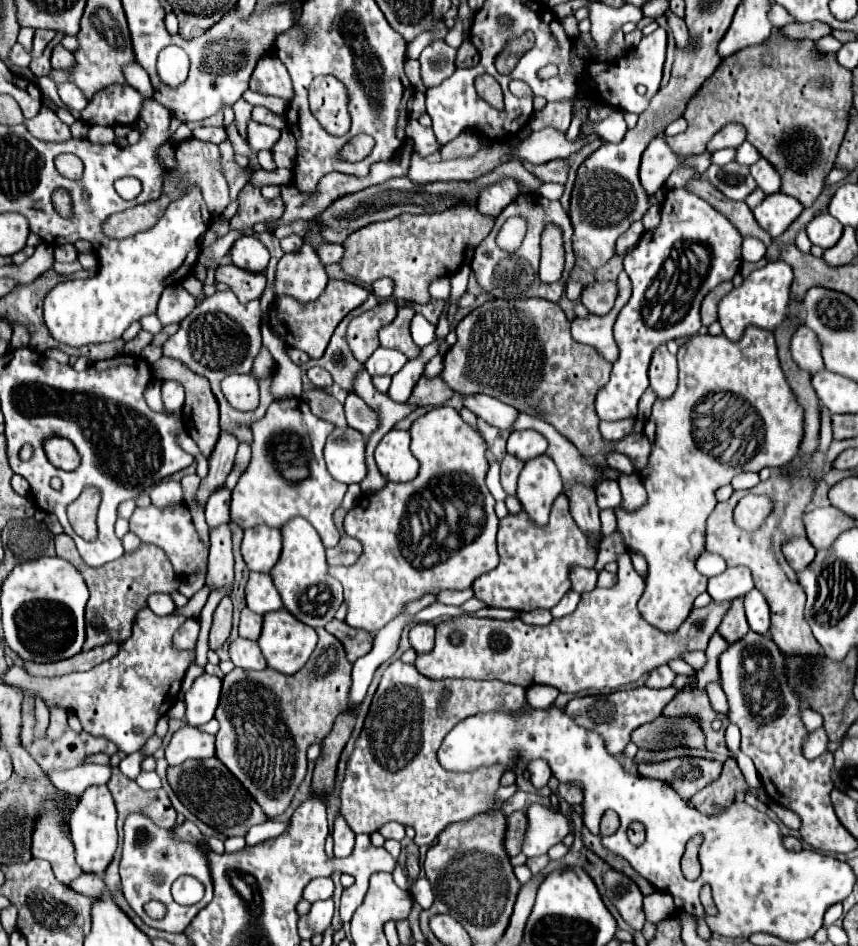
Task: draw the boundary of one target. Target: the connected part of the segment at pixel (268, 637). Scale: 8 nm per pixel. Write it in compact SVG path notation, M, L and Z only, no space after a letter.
M279 609L279 611L271 611L263 617L263 631L261 631L261 637L257 643L267 661L267 667L277 669L279 673L285 673L285 675L295 675L309 661L311 653L315 651L317 633L313 627L295 619L289 611Z

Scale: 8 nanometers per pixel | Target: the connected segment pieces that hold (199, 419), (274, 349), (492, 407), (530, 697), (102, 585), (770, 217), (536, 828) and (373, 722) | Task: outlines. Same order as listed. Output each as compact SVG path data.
M161 357L159 361L155 361L151 365L151 371L153 371L153 377L155 379L173 379L177 383L181 383L185 387L185 405L183 405L183 423L185 423L185 431L189 433L189 437L197 443L199 451L209 459L209 455L213 453L213 447L217 445L217 437L219 437L219 405L217 405L217 399L213 397L211 393L211 387L209 387L209 381L201 375L195 375L193 371L189 371L183 363L175 361L175 359L167 359L167 357Z
M269 321L263 323L261 327L261 333L263 333L263 345L271 351L273 359L277 361L277 371L273 375L275 379L275 387L273 387L273 395L277 399L281 397L301 397L301 373L299 373L299 367L289 359L287 351L285 351L285 345L279 345L279 337L273 333Z
M463 395L461 403L479 419L497 429L511 429L513 421L517 419L517 409L501 403L499 399L493 399L491 395Z
M533 685L531 689L527 689L527 701L531 707L537 707L537 709L545 709L545 707L553 705L557 695L559 695L559 691L549 685Z
M65 533L57 535L55 547L59 557L63 557L65 561L73 563L79 569L79 573L83 575L91 591L91 597L87 601L87 611L85 611L87 639L83 649L93 649L113 641L117 643L125 641L131 635L131 625L137 611L147 607L147 597L153 593L173 593L179 587L177 575L173 571L173 565L169 563L169 557L157 545L151 545L151 543L141 543L137 551L125 553L121 559L115 559L95 569L85 565L81 555L77 555L77 547L69 535Z
M773 193L767 195L765 201L753 209L753 215L759 227L765 229L773 239L777 239L801 215L801 211L803 207L797 199L783 193Z
M531 805L521 853L527 857L545 855L547 849L561 843L567 833L567 819L561 813L551 813L549 807L543 805Z
M393 661L373 695L373 703L365 717L365 725L355 741L355 749L347 759L347 769L341 785L341 813L355 833L373 833L389 821L411 825L415 829L415 845L429 845L433 839L453 821L465 821L481 811L499 807L493 801L493 793L499 787L503 767L483 767L475 773L451 773L437 761L437 749L443 737L459 721L487 711L519 709L525 703L525 689L503 681L475 681L475 679L425 679L413 665Z

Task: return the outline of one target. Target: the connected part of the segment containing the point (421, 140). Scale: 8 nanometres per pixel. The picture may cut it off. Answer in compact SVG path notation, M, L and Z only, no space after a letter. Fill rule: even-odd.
M409 119L405 133L407 137L413 137L415 151L419 157L427 157L437 151L437 141L431 127L424 127L418 120Z

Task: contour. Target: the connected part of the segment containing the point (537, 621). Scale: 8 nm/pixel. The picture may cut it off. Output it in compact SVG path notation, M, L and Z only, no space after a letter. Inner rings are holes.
M533 609L533 611L529 611L529 613L521 613L519 617L521 617L525 623L531 623L531 625L547 625L547 623L553 619L547 609Z

